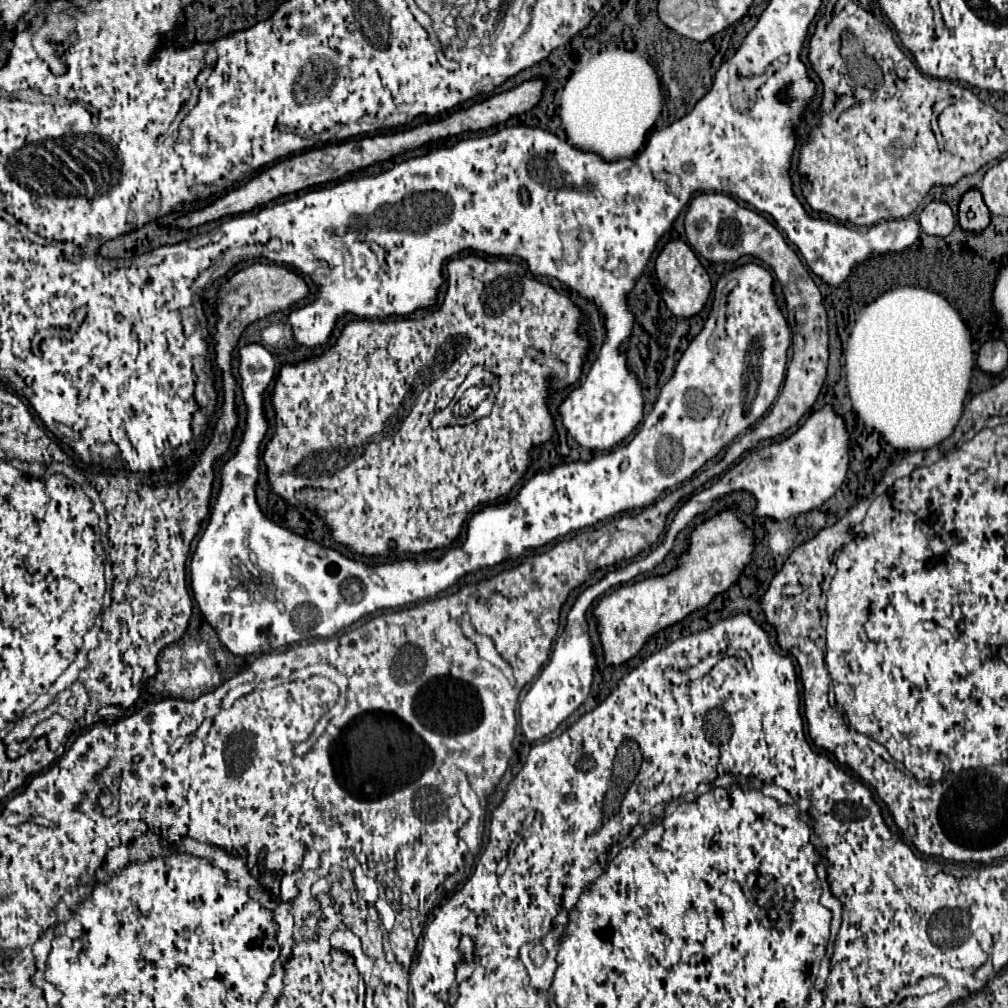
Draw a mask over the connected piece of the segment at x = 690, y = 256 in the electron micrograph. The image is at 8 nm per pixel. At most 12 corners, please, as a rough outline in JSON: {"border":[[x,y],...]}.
{"border":[[680,240],[656,260],[674,316],[692,318],[712,292],[708,272]]}

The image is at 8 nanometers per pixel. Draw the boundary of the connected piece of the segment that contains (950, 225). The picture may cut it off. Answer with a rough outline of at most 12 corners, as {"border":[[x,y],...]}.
{"border":[[930,202],[920,228],[930,236],[948,236],[956,218],[946,202]]}

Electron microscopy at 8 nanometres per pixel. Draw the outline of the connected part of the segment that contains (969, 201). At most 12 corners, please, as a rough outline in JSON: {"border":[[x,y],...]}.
{"border":[[980,190],[962,196],[958,224],[978,234],[990,224]]}

